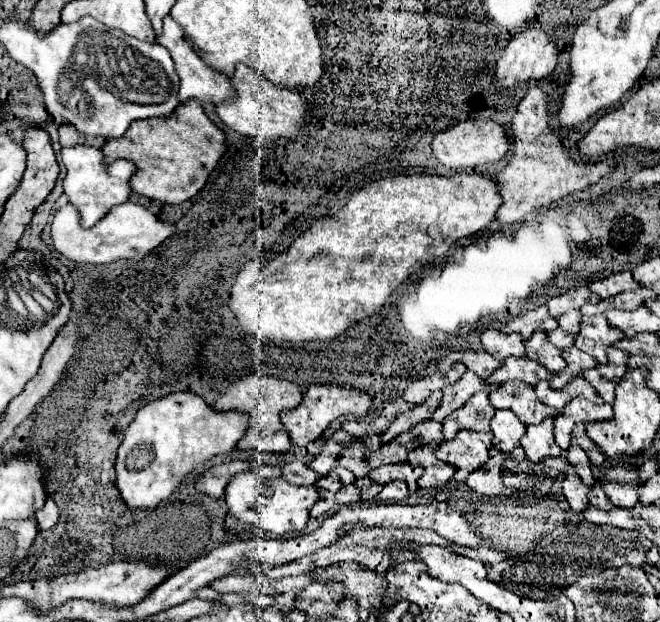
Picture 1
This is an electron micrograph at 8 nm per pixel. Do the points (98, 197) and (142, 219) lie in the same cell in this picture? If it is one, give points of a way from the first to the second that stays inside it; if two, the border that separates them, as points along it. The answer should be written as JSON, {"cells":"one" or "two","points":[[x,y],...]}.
{"cells":"two","points":[[69,203],[73,204],[74,208],[78,211],[80,224],[84,228],[91,228],[114,206],[128,201]]}

